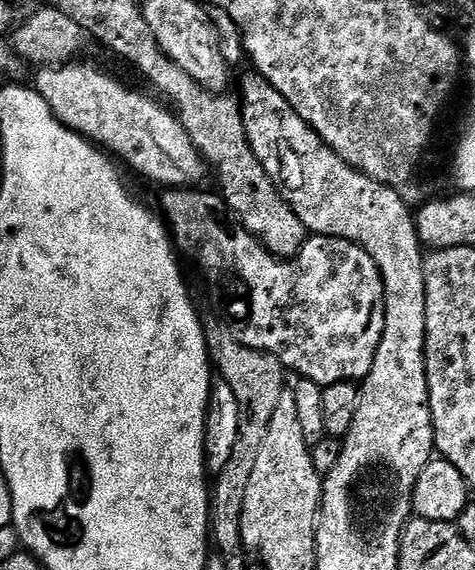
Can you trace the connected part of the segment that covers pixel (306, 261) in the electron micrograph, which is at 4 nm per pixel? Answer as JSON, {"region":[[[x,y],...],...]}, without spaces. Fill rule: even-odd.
{"region":[[[174,188],[162,198],[162,210],[165,225],[168,227],[168,233],[176,247],[179,255],[194,258],[196,265],[202,269],[202,282],[206,285],[206,290],[210,293],[210,298],[218,302],[218,314],[222,318],[227,318],[230,322],[238,322],[238,331],[236,337],[240,345],[247,346],[253,350],[262,350],[265,354],[271,354],[280,359],[283,367],[287,371],[295,370],[296,375],[301,376],[308,381],[314,381],[316,385],[323,388],[336,384],[337,382],[357,383],[359,380],[368,376],[368,372],[374,363],[374,353],[380,348],[380,340],[384,332],[384,318],[386,316],[386,304],[384,302],[384,292],[382,286],[382,277],[368,252],[356,244],[352,244],[343,238],[325,238],[323,234],[316,234],[307,237],[303,248],[296,257],[296,265],[293,261],[282,261],[271,254],[257,237],[254,237],[241,225],[238,219],[232,216],[227,205],[217,193],[197,194],[199,191],[194,188]]]}

